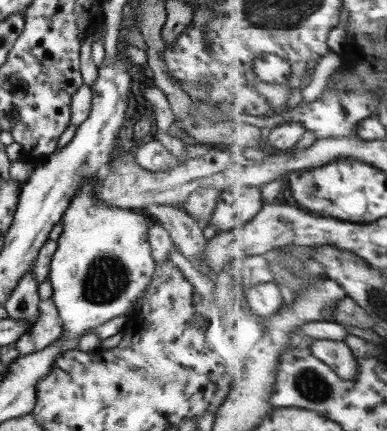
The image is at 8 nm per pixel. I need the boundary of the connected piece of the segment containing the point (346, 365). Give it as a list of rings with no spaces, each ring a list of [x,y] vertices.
[[[314,339],[311,348],[318,358],[335,368],[346,380],[354,380],[361,374],[361,362],[345,340]]]

